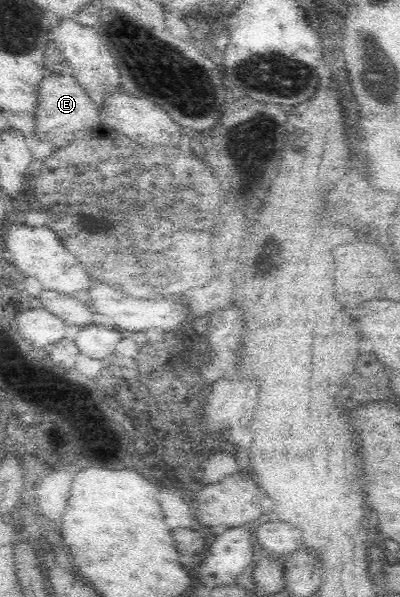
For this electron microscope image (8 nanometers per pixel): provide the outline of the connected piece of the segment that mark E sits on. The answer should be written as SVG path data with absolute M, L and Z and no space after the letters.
M49 42L47 50L45 50L45 68L51 70L51 72L46 72L51 76L42 78L41 84L37 88L39 102L33 112L34 128L31 133L43 143L53 144L51 148L63 148L65 144L69 144L77 130L100 127L97 126L99 124L98 106L89 98L75 77L68 73L65 65L67 62L63 54L57 50L57 44Z

